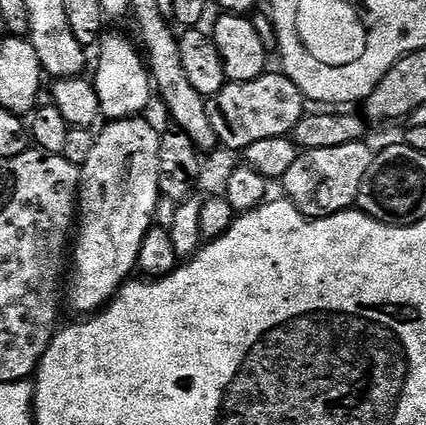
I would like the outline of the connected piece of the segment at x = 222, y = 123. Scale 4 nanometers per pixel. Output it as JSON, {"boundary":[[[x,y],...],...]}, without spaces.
{"boundary":[[[267,73],[243,83],[227,82],[220,93],[209,96],[206,104],[208,121],[212,121],[212,129],[216,129],[216,137],[223,148],[231,147],[242,153],[248,145],[264,141],[264,137],[289,136],[293,132],[308,103],[285,73],[277,74]]]}

